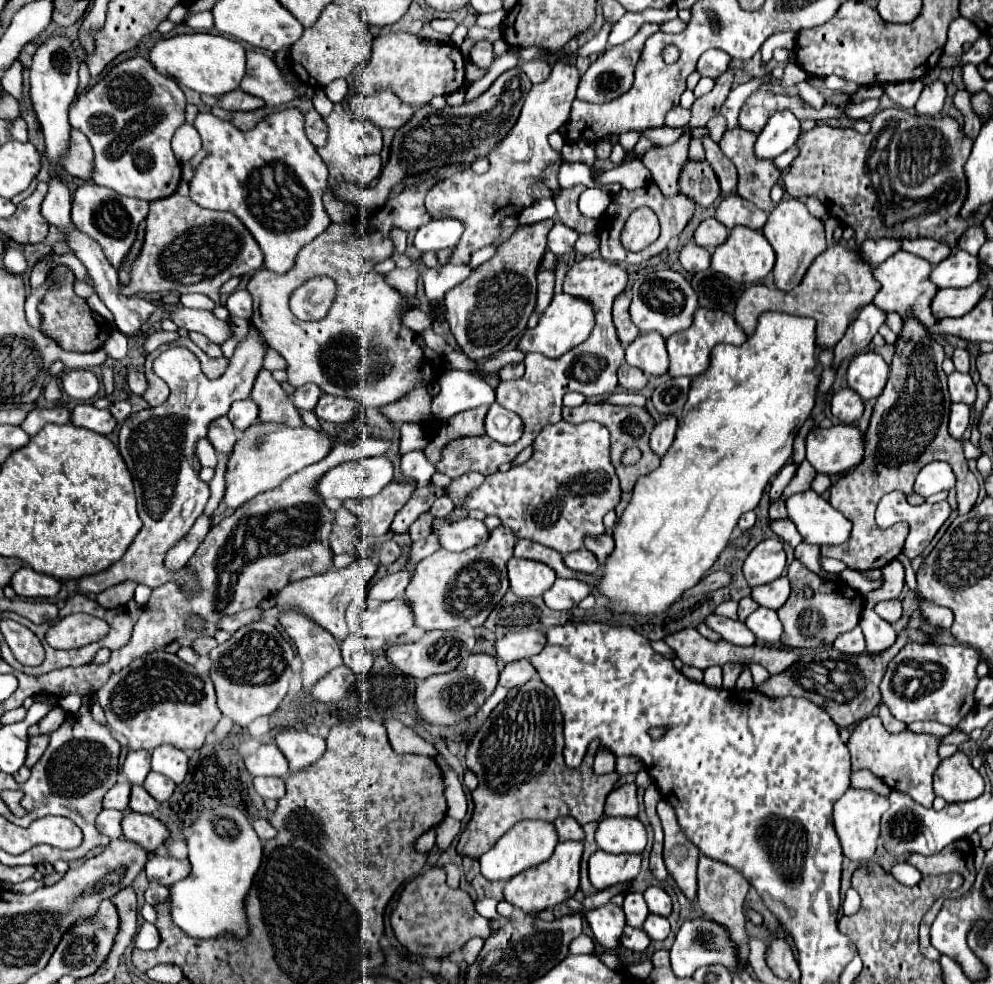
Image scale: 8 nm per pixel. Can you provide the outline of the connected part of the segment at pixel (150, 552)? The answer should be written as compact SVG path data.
M251 325L249 335L241 341L241 345L237 345L231 365L217 379L205 377L199 367L199 359L185 347L171 347L155 359L153 371L165 383L169 383L171 395L159 407L147 407L129 415L119 431L119 451L135 483L137 511L143 527L115 565L101 573L79 579L79 593L99 593L123 581L137 581L151 589L167 581L175 581L183 591L197 591L198 583L186 571L186 567L178 572L163 569L163 557L167 549L191 529L211 495L209 483L199 479L201 463L195 451L197 441L207 437L211 421L227 415L233 401L247 399L251 395L253 381L263 363L263 347L263 339Z

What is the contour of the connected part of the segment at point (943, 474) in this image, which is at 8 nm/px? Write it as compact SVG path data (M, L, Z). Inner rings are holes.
M931 461L919 471L915 481L915 493L929 497L939 491L947 491L953 485L955 485L955 475L951 467L943 461Z

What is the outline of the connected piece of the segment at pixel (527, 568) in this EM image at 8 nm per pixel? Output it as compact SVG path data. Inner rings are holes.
M509 559L509 587L519 597L541 597L557 579L555 571L545 563L531 559Z

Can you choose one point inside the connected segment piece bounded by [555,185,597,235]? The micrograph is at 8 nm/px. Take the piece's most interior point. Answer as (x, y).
(567, 211)

